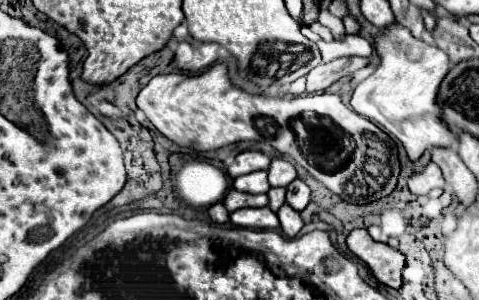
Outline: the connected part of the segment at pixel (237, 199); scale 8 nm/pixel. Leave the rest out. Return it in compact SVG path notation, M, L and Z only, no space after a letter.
M228 189L226 197L224 197L224 207L232 213L236 209L242 207L264 207L268 205L268 197L266 195L252 195L252 193L242 193L236 189Z

